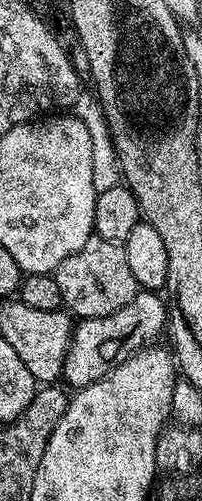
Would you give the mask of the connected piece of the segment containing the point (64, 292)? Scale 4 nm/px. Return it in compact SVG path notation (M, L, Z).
M92 232L86 235L76 252L50 268L48 281L56 295L59 315L71 322L100 320L102 316L116 312L120 304L132 297L124 272L121 249Z

